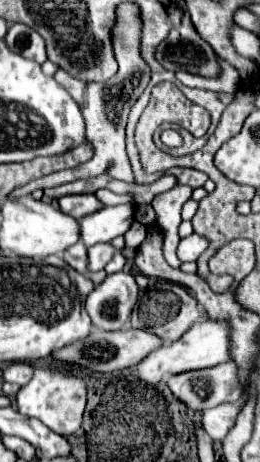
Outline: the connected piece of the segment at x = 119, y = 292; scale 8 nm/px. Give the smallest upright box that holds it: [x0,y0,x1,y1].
[86,273,138,331]

